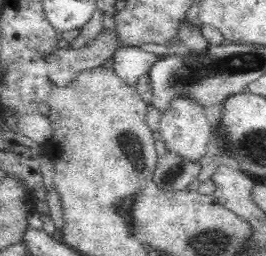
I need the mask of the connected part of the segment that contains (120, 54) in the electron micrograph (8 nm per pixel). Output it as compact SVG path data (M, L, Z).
M126 46L124 49L116 49L112 55L114 69L129 86L135 86L138 78L163 56L146 52L138 46Z

